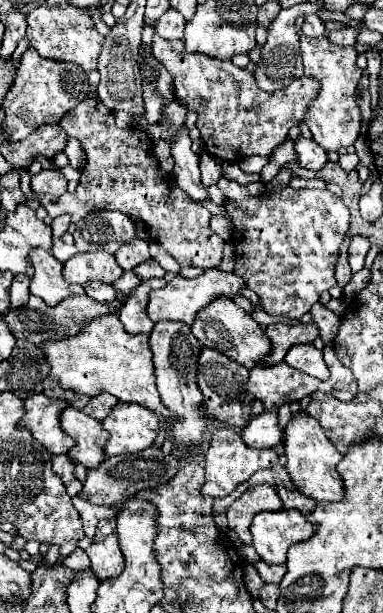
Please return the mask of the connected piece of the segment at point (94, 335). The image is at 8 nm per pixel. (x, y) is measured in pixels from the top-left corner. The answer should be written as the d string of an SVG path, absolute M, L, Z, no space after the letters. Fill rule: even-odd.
M119 309L115 313L107 313L103 317L97 317L95 321L89 321L75 337L63 337L59 341L47 341L47 345L41 345L43 355L47 357L49 377L57 379L59 387L65 391L85 393L89 397L101 391L109 391L125 403L145 405L157 415L171 419L171 413L161 403L155 387L149 337L143 333L125 333L117 315Z

